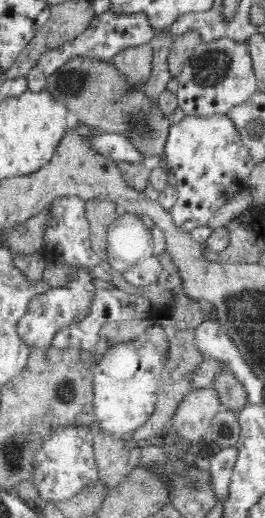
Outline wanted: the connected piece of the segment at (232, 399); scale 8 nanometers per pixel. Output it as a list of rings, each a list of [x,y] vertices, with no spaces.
[[[226,367],[215,373],[210,387],[215,391],[219,405],[223,409],[236,413],[249,402],[245,387]]]

